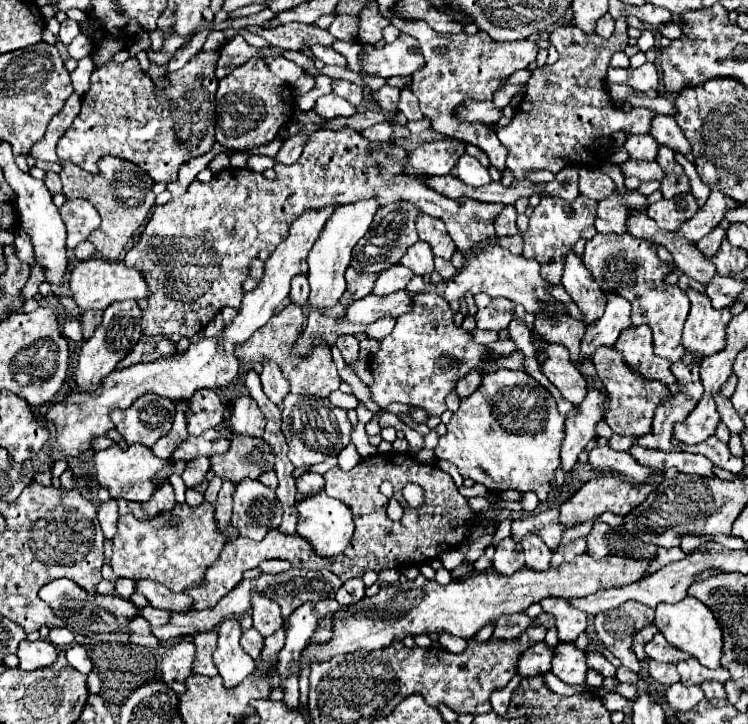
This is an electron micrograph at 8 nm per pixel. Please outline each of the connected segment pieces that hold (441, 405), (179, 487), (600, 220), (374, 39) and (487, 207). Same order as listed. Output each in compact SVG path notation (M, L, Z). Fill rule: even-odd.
M413 294L413 310L397 318L395 330L381 340L377 354L369 358L369 370L373 376L373 386L369 388L371 400L379 404L379 408L387 408L393 402L403 402L423 408L429 416L441 416L447 410L445 396L469 370L523 370L523 356L519 352L499 358L497 362L485 362L485 354L485 346L477 344L471 332L465 332L453 324L453 312L445 298L437 294Z
M172 474L168 478L168 482L172 485L174 489L174 495L177 503L185 503L185 493L187 490L186 485L184 484L180 475Z
M615 190L611 196L597 202L595 228L601 234L625 234L629 212L643 212L646 208L647 196L643 196L641 192L629 190L625 194L619 194Z
M369 2L359 12L359 34L357 34L357 42L361 42L361 44L377 44L381 40L381 30L387 24L389 24L389 20L379 14L377 2Z
M343 128L339 132L331 130L317 130L313 132L305 146L301 158L291 166L277 164L277 180L269 182L261 174L239 168L239 170L223 170L211 178L211 182L191 182L187 188L187 194L171 198L167 204L157 206L153 210L151 220L147 222L147 228L141 232L141 238L137 244L125 254L123 264L129 268L135 268L143 274L147 286L149 286L149 298L139 300L139 308L143 310L143 334L147 336L169 336L173 342L177 342L181 336L191 338L193 334L201 332L207 322L225 306L239 308L241 299L246 292L241 287L243 280L247 278L247 264L257 258L257 252L267 250L273 252L277 244L281 244L289 236L291 222L301 216L305 210L319 210L325 206L341 206L351 204L361 198L377 198L381 206L387 206L391 202L413 202L421 214L439 218L445 222L449 236L453 238L455 246L461 250L461 254L469 254L471 248L483 246L495 240L493 220L503 210L503 204L485 204L469 198L451 200L435 190L429 190L419 178L409 178L405 174L403 160L407 158L405 150L393 142L369 142L359 132Z

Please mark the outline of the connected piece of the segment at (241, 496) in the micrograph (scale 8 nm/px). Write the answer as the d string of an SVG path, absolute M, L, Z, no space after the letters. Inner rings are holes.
M241 480L233 492L233 526L237 532L251 540L263 540L265 534L281 524L281 502L275 490L263 486L259 480Z

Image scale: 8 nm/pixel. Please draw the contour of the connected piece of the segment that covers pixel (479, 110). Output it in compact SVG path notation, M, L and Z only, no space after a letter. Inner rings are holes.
M469 102L465 108L461 106L461 110L457 112L465 120L481 120L481 122L487 122L489 126L499 122L499 118L503 116L501 108L497 108L493 102Z

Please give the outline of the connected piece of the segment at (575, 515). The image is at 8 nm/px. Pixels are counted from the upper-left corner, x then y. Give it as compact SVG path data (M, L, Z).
M599 476L599 478L593 478L591 482L587 482L575 496L571 496L565 504L561 504L561 522L565 526L575 526L579 522L585 522L585 520L591 520L591 518L597 518L601 516L603 512L615 512L615 514L621 514L621 516L627 516L631 510L635 510L641 502L645 502L645 498L659 486L659 480L653 480L653 482L645 482L645 486L637 486L635 482L629 482L629 480L621 480L621 478L615 478L615 476Z

